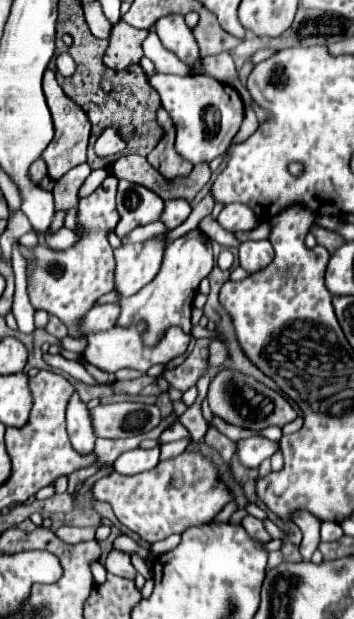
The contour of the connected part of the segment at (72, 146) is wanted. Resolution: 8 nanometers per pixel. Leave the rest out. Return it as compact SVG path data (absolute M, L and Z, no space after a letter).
M46 71L44 73L44 95L52 113L52 121L54 121L54 139L50 141L50 145L42 151L42 159L48 165L48 175L58 181L66 171L70 171L72 167L86 163L86 147L88 147L88 139L90 139L90 119L86 115L86 111L82 111L58 85L56 81L56 73L54 71Z

